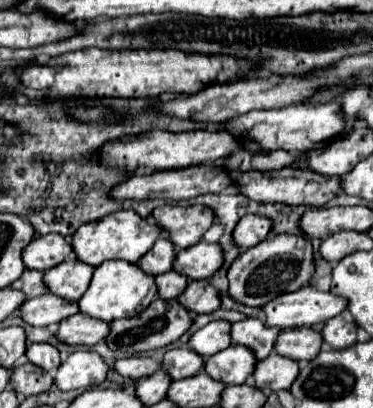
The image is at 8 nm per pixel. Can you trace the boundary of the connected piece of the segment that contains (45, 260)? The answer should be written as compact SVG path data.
M54 232L54 234L46 234L32 240L32 244L24 248L22 258L24 258L26 268L46 272L58 266L60 262L64 262L70 254L72 254L72 246L64 240L64 236Z

